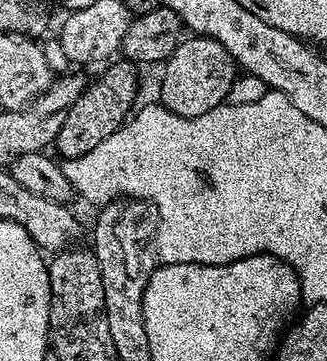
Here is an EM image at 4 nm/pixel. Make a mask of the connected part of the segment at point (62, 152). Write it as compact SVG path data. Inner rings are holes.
M127 60L119 61L113 61L107 67L109 70L101 78L96 78L93 82L91 79L85 85L82 96L78 96L78 100L74 100L70 112L66 112L66 120L54 143L54 150L57 150L55 153L61 159L67 160L84 156L86 152L90 152L90 148L98 148L98 144L102 144L102 140L106 140L106 136L118 132L118 128L123 126L133 113L134 107L137 105L137 67Z

